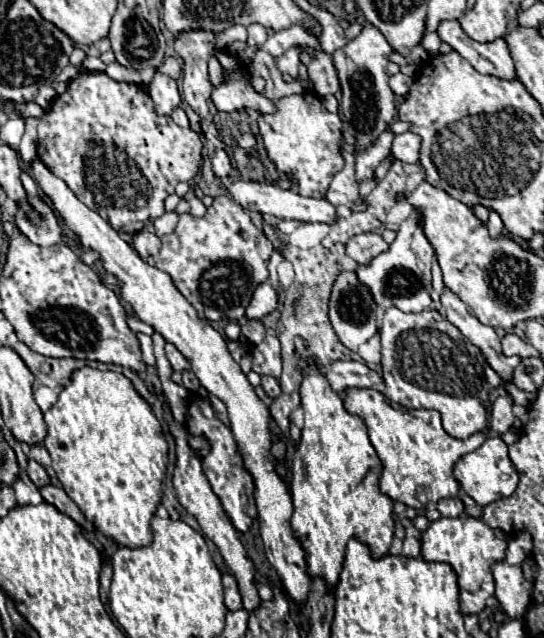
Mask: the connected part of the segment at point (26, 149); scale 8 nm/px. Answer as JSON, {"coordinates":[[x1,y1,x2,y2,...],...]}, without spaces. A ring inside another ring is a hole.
{"coordinates":[[34,117,26,119,26,133,18,147,24,169,30,169,30,163,36,159,36,123,38,123,38,119,34,119]]}

